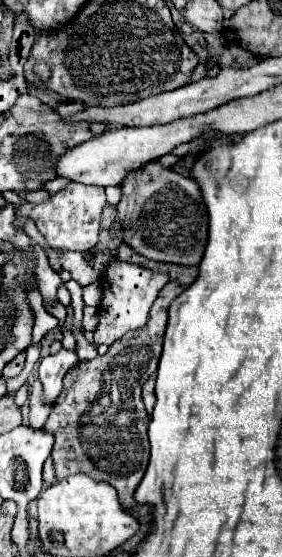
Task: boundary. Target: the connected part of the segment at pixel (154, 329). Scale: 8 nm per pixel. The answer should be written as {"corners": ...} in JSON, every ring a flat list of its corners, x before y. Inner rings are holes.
{"corners":[[168,282,152,310,144,328,124,334,116,340,104,356,80,362,64,376,64,388,60,398,52,406,52,414,44,424,44,430,56,434,52,460,56,478,72,476,76,472,88,474,94,480,108,482,116,488,122,508,134,518,152,512,150,504,136,504,134,492,146,472,150,446,148,446,148,414,142,404,142,386,152,372,156,372,162,352,162,338,168,322,168,306,182,292,178,282]]}

